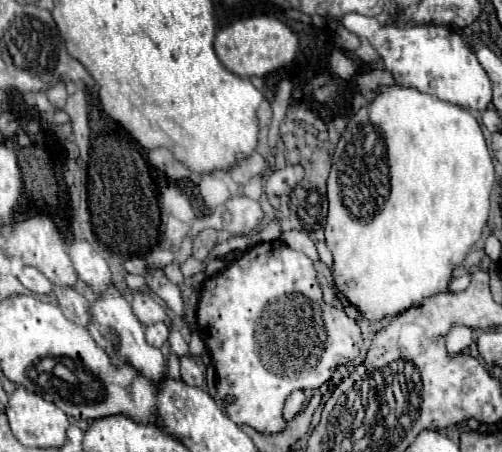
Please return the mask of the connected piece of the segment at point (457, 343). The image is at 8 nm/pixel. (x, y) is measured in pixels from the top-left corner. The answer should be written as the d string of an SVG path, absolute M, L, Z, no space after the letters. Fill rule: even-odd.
M455 325L445 337L445 345L447 345L449 355L465 351L471 345L471 341L473 341L473 331L463 325Z

